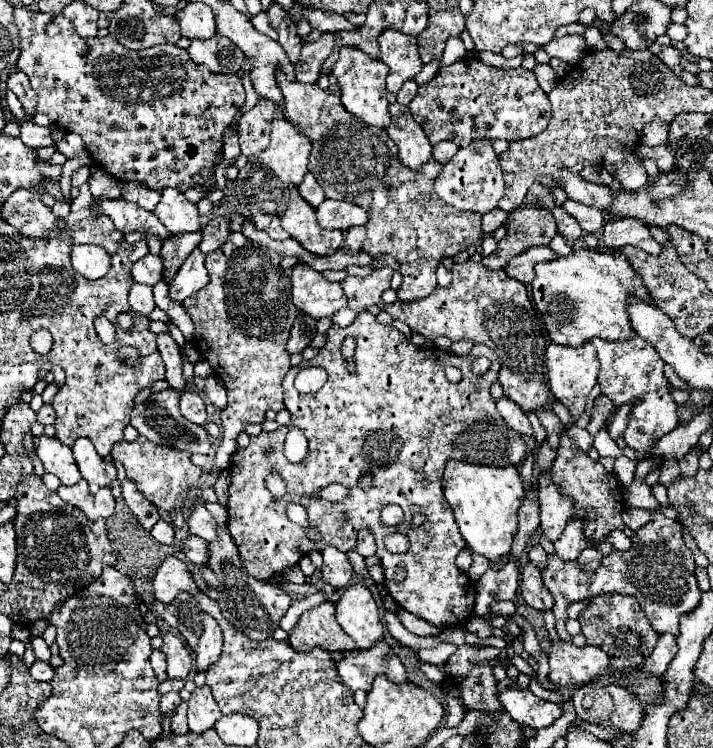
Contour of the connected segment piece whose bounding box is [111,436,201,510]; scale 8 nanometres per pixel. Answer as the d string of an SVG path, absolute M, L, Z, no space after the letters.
M137 436L135 440L119 440L113 450L111 450L113 460L121 462L127 478L135 482L137 490L153 502L161 510L171 510L171 508L181 508L189 488L197 482L197 474L201 472L199 466L193 466L191 456L187 452L169 448L169 446L159 446L149 442L145 436Z

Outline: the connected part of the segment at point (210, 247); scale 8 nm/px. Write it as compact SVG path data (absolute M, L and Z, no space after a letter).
M215 218L215 220L211 220L207 224L207 228L203 230L203 240L201 240L199 248L203 248L205 254L219 250L227 242L227 238L231 234L229 224L231 224L229 218Z

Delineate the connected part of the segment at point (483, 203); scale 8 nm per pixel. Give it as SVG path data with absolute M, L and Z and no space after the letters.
M473 140L471 146L459 148L459 152L443 166L441 174L435 178L435 192L453 208L487 214L497 208L503 198L503 172L497 154L491 148L489 140Z

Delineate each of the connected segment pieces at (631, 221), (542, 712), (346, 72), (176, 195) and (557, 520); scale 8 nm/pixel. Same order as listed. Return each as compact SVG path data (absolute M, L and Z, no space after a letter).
M621 218L617 222L605 224L603 244L611 250L619 250L623 246L637 246L653 256L661 254L661 244L651 236L649 226L645 226L637 218Z
M503 688L503 692L499 694L499 702L517 724L535 730L551 726L563 714L559 704L545 702L537 698L531 690Z
M341 48L339 60L333 68L333 76L337 78L337 84L341 88L341 102L345 110L353 116L359 116L369 126L387 128L391 124L389 116L389 102L387 102L387 90L385 90L385 78L389 74L389 68L381 60L371 60L365 52L359 52L357 48Z
M167 188L161 194L161 202L157 204L157 208L155 208L153 214L173 234L201 230L201 218L199 218L197 206L191 204L185 198L185 194L179 192L179 190L175 190L175 188Z
M541 474L539 482L539 526L543 534L549 534L549 540L555 542L567 526L567 500L555 492L555 484L551 484L549 474Z

